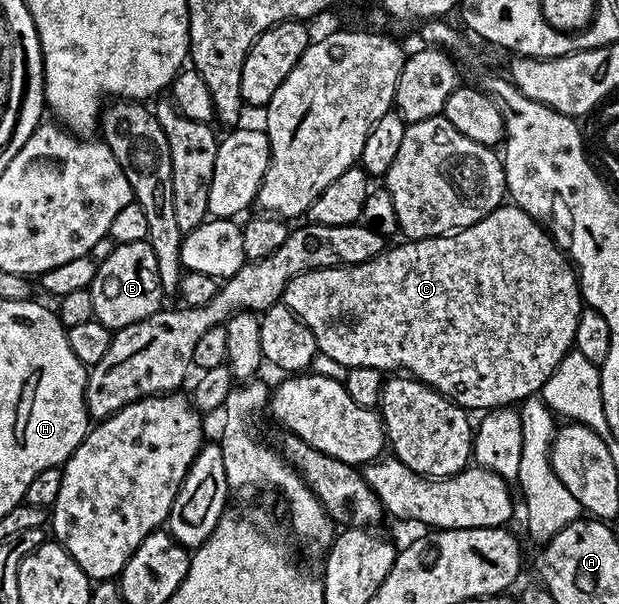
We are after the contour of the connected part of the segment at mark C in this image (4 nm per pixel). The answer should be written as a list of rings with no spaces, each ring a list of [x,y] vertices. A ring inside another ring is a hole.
[[[504,203],[477,223],[449,233],[446,237],[426,237],[420,241],[407,239],[402,243],[404,245],[395,245],[392,249],[391,246],[384,248],[382,253],[360,265],[310,269],[305,271],[305,275],[297,275],[297,279],[293,279],[285,287],[282,304],[288,305],[307,324],[309,331],[313,331],[319,353],[329,359],[337,359],[337,363],[346,365],[348,370],[367,367],[382,371],[402,371],[416,381],[423,381],[432,389],[439,390],[443,396],[451,398],[456,405],[468,411],[502,409],[536,396],[563,357],[573,349],[577,319],[585,308],[583,295],[579,292],[578,272],[550,232],[540,222],[533,220],[524,209],[518,209],[514,203]]]

